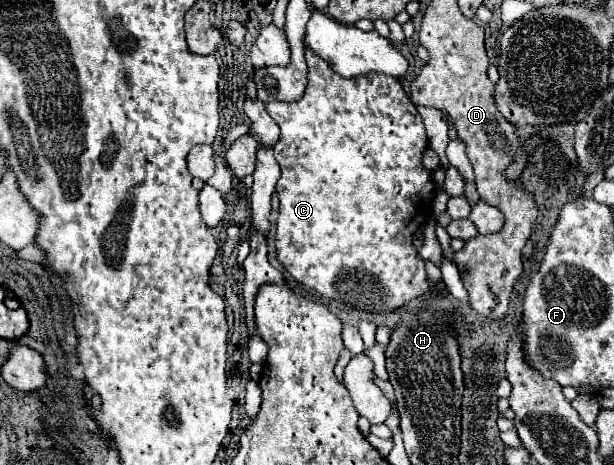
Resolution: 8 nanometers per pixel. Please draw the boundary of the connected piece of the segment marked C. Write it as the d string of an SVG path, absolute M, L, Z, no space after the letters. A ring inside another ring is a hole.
M305 48L305 60L309 66L309 82L305 88L305 96L299 102L271 102L267 112L281 128L281 136L275 144L275 158L281 166L281 178L277 182L277 194L281 200L279 206L279 218L277 218L277 236L275 236L275 248L277 248L277 260L285 266L285 270L307 288L319 292L325 298L333 298L339 302L347 302L355 310L365 310L373 314L389 314L397 310L397 306L405 306L407 302L419 298L429 290L425 262L419 256L413 236L419 230L419 226L425 224L427 216L421 210L431 210L433 194L437 194L433 172L423 166L423 152L429 146L429 138L423 126L423 120L417 112L417 106L411 102L409 94L403 90L399 80L389 75L371 72L358 78L341 78L325 60L321 60L311 48Z

